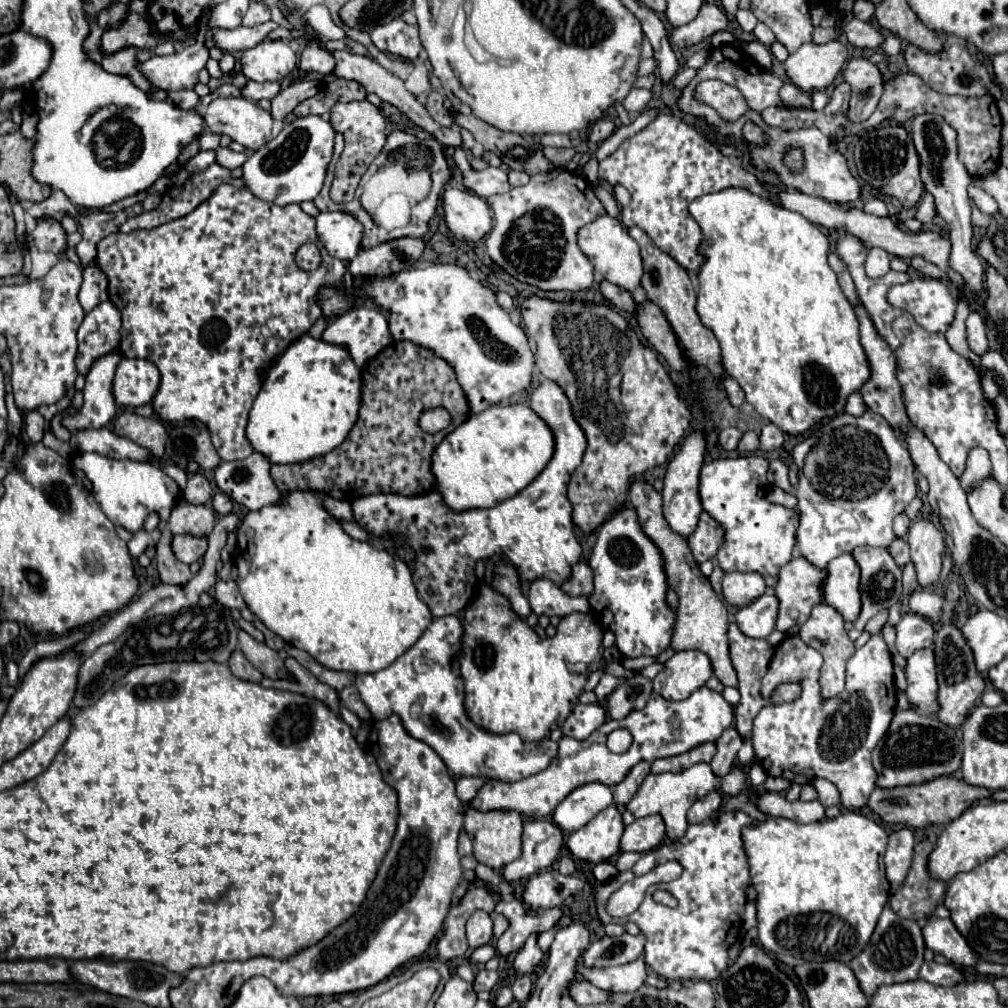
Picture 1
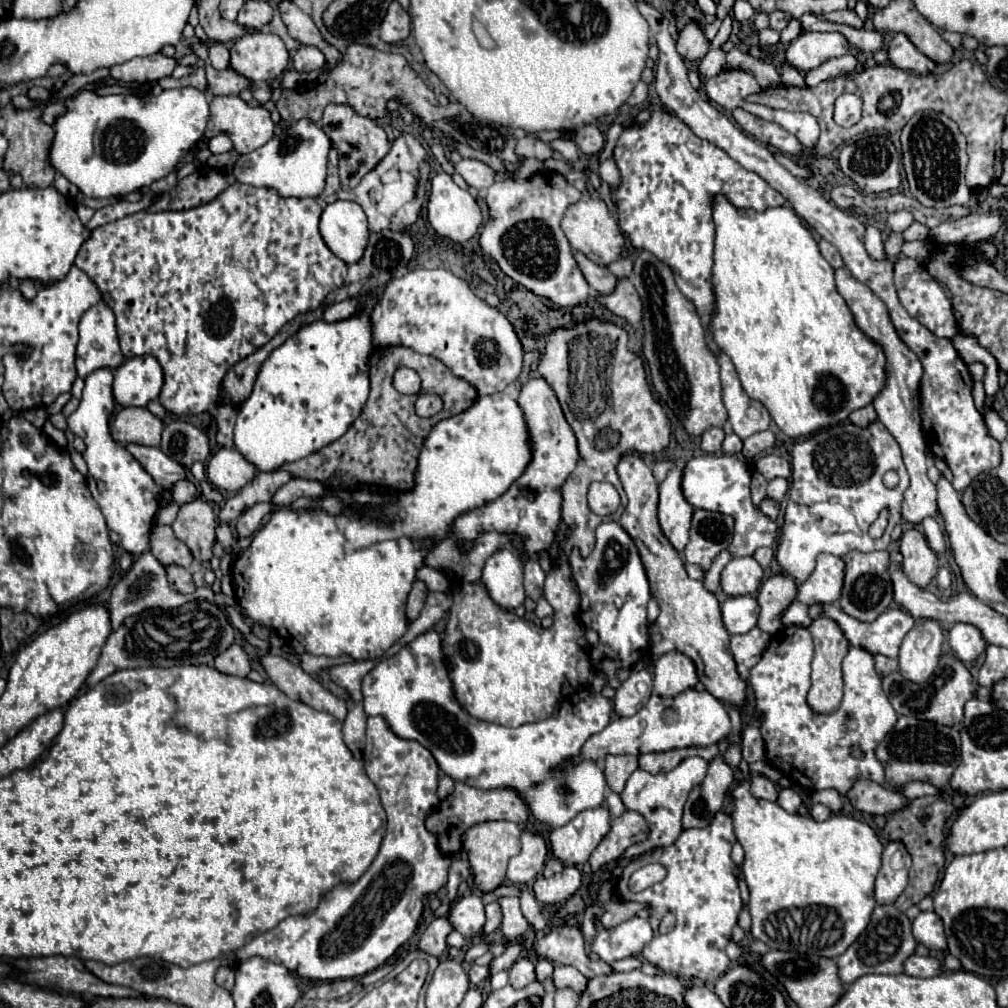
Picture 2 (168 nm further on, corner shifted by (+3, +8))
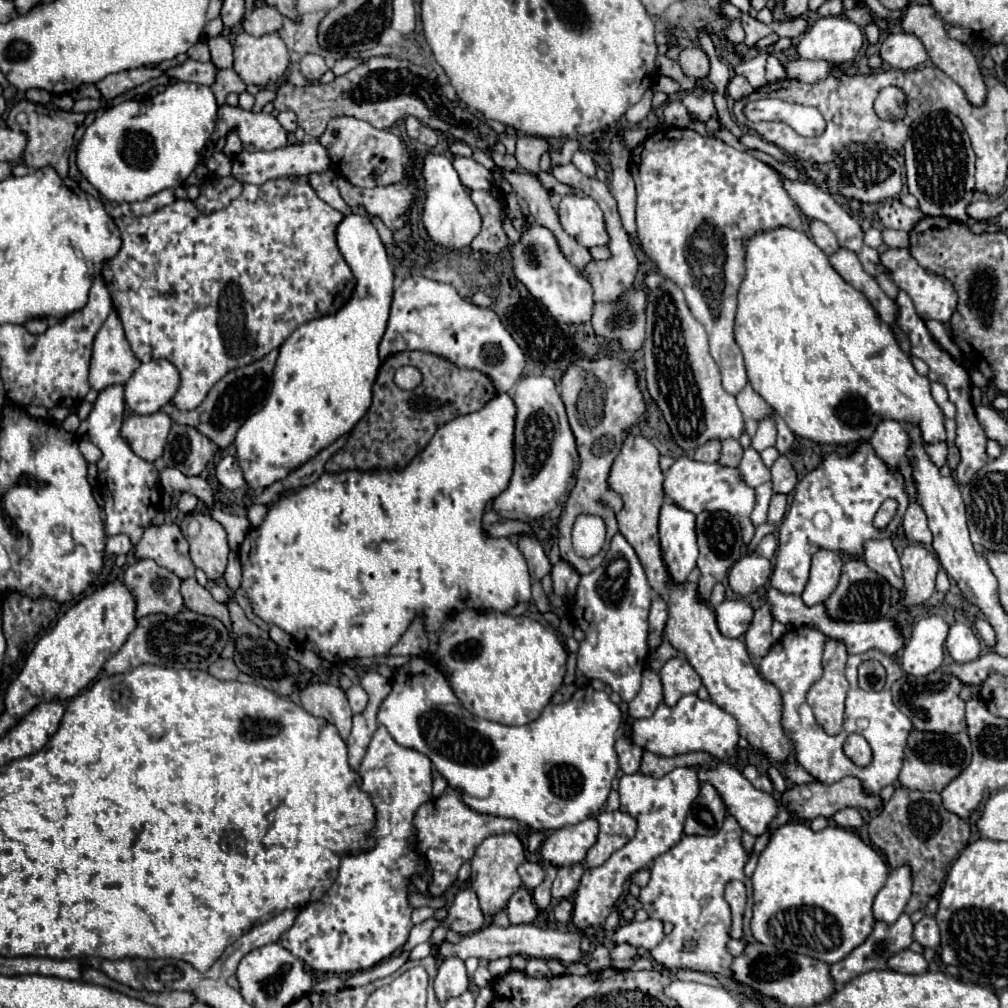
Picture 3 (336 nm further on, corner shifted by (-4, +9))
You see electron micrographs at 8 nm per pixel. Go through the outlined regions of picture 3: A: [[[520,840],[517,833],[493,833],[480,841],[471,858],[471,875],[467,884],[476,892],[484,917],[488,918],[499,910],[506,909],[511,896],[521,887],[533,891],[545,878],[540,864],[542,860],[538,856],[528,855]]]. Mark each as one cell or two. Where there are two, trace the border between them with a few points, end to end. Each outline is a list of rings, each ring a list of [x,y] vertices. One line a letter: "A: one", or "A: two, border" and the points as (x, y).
A: two, border (528, 855), (516, 869), (523, 886)

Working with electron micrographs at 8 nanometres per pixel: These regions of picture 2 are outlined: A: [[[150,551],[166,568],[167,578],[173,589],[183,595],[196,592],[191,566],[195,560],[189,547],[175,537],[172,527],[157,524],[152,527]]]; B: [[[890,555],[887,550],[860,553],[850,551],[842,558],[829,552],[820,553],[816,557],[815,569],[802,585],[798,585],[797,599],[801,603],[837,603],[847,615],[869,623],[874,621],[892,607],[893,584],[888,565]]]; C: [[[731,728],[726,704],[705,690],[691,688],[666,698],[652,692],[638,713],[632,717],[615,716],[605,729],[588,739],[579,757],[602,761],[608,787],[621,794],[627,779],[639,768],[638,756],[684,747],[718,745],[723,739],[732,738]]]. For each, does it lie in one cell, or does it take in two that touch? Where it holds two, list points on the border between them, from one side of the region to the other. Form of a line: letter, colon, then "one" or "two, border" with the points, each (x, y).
A: two, border (165, 567), (169, 564), (177, 564), (191, 569)
B: two, border (842, 558), (844, 563), (843, 578), (837, 602)
C: two, border (637, 756), (627, 753), (608, 753), (602, 761)

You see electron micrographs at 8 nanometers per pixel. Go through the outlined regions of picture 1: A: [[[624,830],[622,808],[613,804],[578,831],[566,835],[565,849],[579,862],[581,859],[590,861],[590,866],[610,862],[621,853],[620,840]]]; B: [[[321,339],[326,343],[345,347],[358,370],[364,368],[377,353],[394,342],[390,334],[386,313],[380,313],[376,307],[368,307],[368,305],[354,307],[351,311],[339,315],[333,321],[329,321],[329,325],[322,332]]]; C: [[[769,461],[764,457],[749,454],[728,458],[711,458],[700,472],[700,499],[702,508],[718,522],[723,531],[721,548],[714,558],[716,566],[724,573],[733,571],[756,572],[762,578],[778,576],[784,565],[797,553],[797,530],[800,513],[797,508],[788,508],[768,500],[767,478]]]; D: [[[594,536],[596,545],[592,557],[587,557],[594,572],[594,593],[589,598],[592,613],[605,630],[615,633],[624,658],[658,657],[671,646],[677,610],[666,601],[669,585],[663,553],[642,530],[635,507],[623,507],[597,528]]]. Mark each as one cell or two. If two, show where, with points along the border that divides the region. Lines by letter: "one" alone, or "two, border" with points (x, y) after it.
A: one
B: one
C: one
D: one

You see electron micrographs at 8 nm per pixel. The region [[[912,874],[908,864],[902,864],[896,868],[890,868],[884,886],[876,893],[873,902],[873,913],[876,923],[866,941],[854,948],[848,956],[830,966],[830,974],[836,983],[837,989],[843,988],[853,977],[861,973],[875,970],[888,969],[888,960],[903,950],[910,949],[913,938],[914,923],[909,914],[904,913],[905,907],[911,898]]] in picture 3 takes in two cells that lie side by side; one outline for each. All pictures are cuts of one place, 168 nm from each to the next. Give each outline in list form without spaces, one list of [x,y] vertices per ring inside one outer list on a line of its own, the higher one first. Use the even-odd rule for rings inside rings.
[[[908,864],[890,868],[884,886],[876,893],[873,902],[873,913],[876,921],[893,924],[911,898],[912,874]]]
[[[906,913],[900,914],[893,924],[878,920],[872,929],[872,933],[869,934],[863,944],[854,948],[840,962],[830,966],[830,974],[832,974],[832,979],[834,979],[837,989],[843,988],[845,984],[848,984],[848,981],[853,980],[855,976],[860,976],[861,973],[871,972],[872,969],[888,969],[888,960],[903,950],[910,949],[910,944],[915,941],[913,938],[913,928],[914,923],[911,922],[909,914]]]

